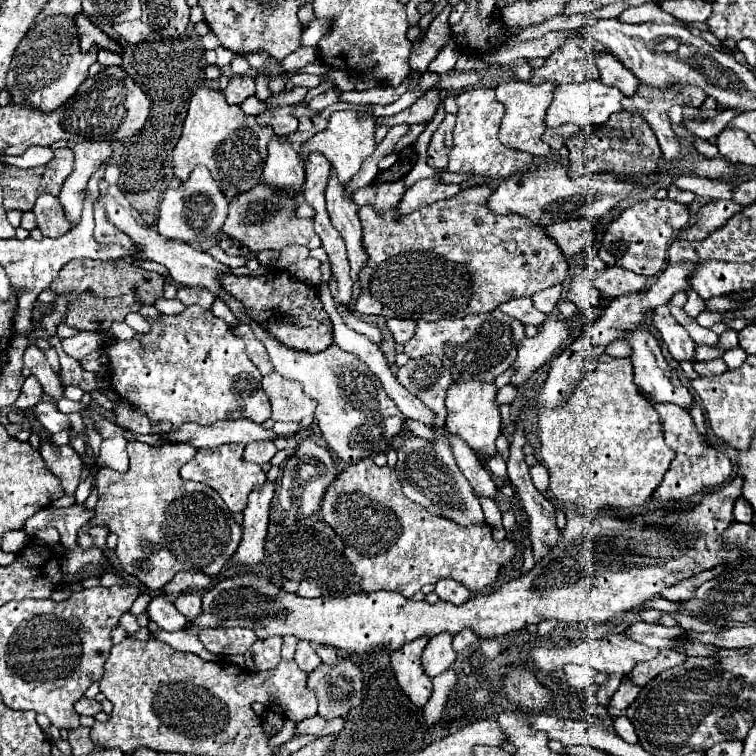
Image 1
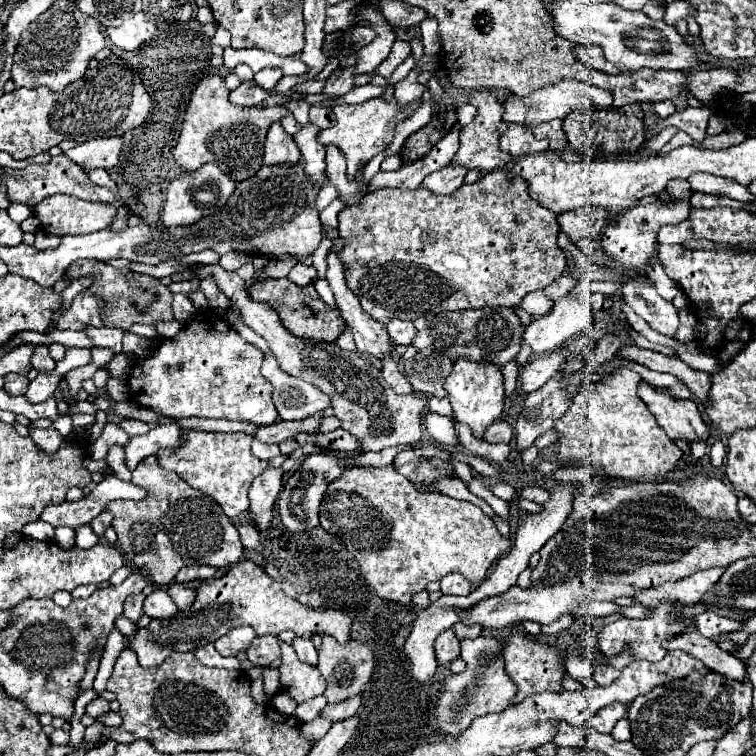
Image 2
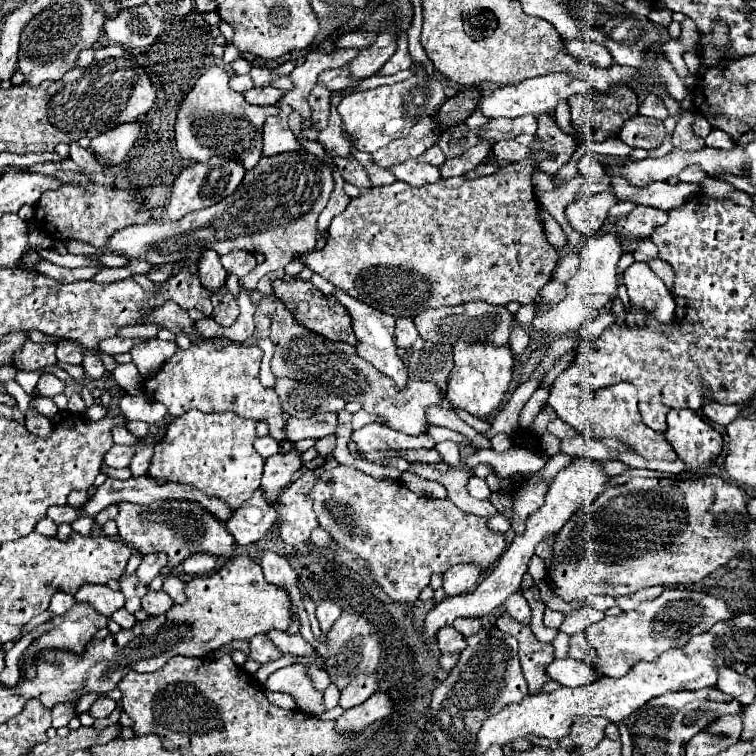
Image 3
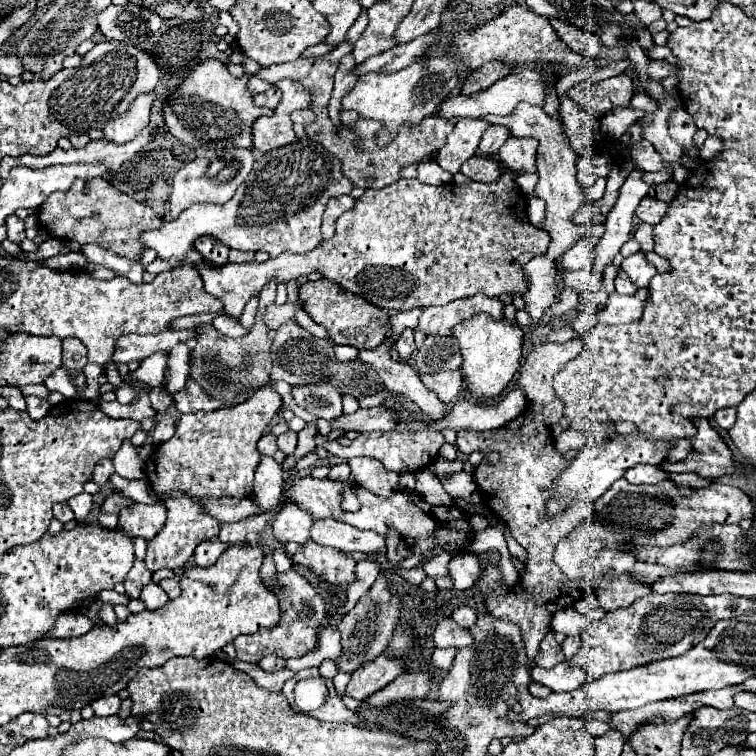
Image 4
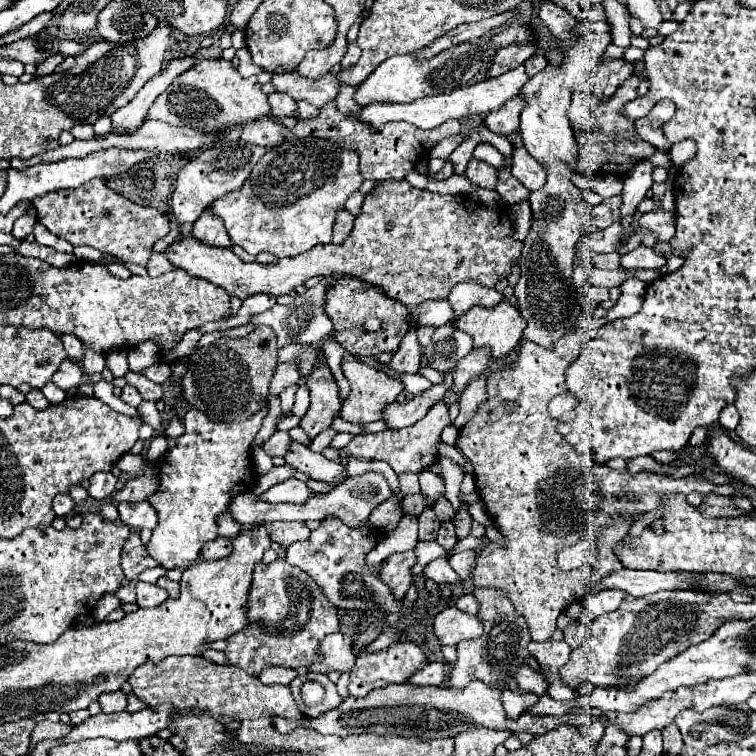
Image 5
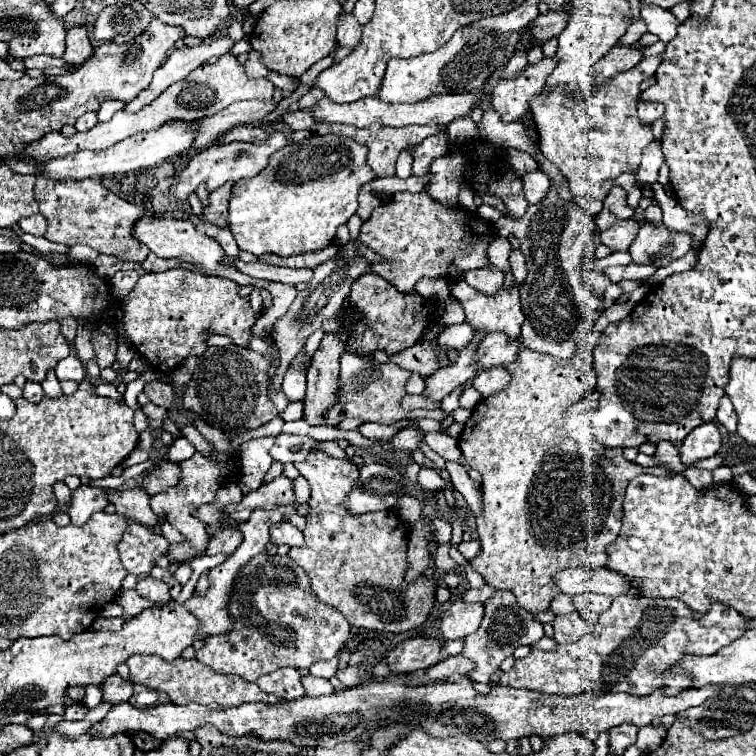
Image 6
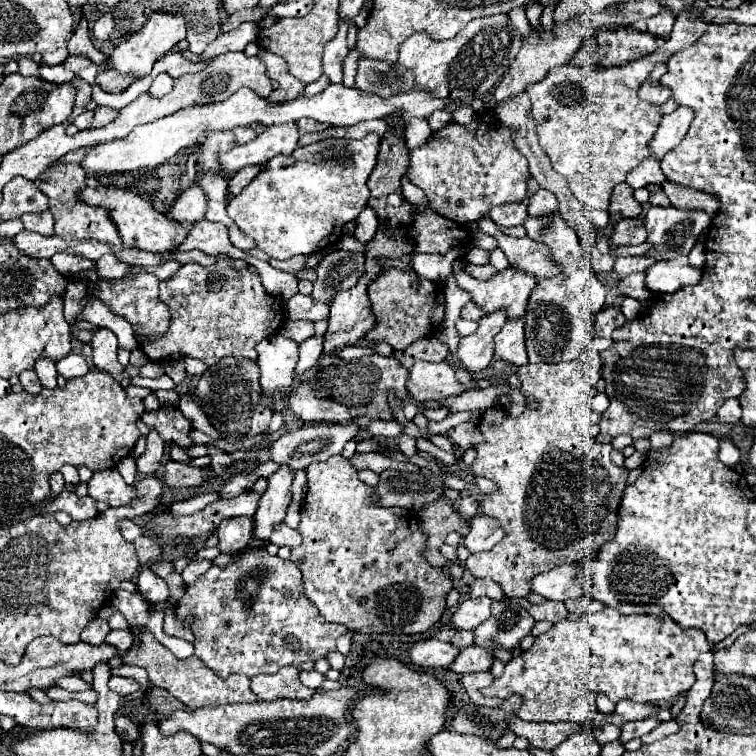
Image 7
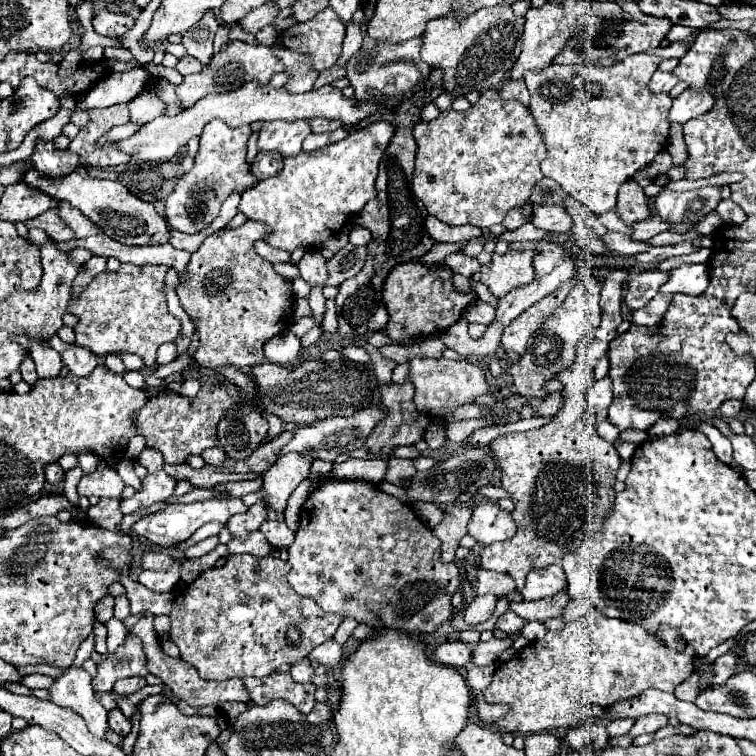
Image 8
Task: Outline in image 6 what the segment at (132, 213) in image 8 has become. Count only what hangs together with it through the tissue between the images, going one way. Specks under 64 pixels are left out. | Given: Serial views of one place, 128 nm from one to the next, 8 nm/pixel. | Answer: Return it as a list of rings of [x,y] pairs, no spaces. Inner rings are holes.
[[[144,214],[140,220],[136,220],[134,238],[138,242],[146,244],[160,258],[186,260],[186,262],[202,268],[202,270],[218,268],[220,266],[220,258],[224,256],[222,246],[214,238],[206,236],[204,232],[200,232],[190,220],[168,220],[168,218],[158,218],[158,216]]]

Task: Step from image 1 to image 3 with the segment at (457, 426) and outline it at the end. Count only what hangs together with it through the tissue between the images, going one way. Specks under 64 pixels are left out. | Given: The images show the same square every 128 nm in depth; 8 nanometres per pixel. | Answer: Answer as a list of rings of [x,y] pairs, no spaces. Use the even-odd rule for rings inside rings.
[[[456,342],[454,368],[448,378],[446,398],[452,406],[460,406],[476,418],[488,418],[498,410],[514,372],[514,354],[510,346],[494,346],[490,342]]]

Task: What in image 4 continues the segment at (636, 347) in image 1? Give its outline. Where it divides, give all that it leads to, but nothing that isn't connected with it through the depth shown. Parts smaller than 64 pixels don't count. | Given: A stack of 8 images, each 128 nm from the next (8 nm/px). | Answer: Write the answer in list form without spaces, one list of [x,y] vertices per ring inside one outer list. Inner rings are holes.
[[[696,420],[696,436],[692,438],[694,450],[686,460],[663,462],[666,472],[696,472],[704,478],[720,478],[736,472],[736,460],[732,450],[720,438],[720,434],[710,426],[708,420]]]

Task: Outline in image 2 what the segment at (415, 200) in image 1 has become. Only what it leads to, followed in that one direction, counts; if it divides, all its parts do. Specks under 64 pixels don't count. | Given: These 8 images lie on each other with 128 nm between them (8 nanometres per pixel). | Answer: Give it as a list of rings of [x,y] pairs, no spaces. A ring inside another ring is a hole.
[[[446,164],[446,168],[440,168],[432,174],[428,174],[422,182],[422,188],[434,192],[434,194],[452,194],[458,190],[464,182],[466,168],[460,168],[458,164]]]

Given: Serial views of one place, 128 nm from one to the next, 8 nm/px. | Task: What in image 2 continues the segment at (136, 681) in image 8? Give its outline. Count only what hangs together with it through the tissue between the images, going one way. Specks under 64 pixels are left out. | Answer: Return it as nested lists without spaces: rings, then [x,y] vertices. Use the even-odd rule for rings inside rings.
[[[94,698],[88,706],[86,706],[86,714],[92,718],[98,718],[102,714],[110,712],[110,702],[106,702],[104,698]]]

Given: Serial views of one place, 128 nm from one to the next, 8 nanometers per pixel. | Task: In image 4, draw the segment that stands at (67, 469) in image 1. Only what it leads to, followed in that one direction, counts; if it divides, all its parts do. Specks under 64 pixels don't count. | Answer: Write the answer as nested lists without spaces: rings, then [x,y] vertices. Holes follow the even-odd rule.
[[[28,396],[26,398],[26,412],[32,416],[32,420],[40,420],[46,416],[46,412],[50,410],[50,402],[44,398],[36,398],[36,396]]]

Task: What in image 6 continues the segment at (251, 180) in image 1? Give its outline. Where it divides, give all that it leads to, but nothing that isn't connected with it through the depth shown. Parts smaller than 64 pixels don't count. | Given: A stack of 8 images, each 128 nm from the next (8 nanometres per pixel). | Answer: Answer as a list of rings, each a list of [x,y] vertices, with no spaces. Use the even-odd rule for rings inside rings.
[[[224,54],[216,62],[202,64],[196,70],[192,70],[186,80],[172,84],[152,104],[144,106],[136,114],[120,110],[114,114],[114,118],[110,122],[98,122],[88,132],[78,132],[72,138],[64,138],[60,132],[50,132],[48,136],[42,136],[42,140],[38,140],[36,144],[26,144],[22,148],[22,152],[18,152],[16,156],[4,156],[2,162],[8,162],[10,158],[18,158],[18,160],[32,158],[36,162],[48,162],[54,158],[74,154],[78,150],[104,150],[110,144],[124,140],[126,136],[134,136],[136,132],[142,132],[142,130],[154,130],[166,120],[200,120],[200,118],[206,118],[206,116],[212,116],[216,112],[224,110],[232,102],[250,100],[250,98],[266,100],[266,98],[272,98],[272,94],[274,94],[274,86],[268,78],[248,78],[244,66],[236,60],[236,56]]]

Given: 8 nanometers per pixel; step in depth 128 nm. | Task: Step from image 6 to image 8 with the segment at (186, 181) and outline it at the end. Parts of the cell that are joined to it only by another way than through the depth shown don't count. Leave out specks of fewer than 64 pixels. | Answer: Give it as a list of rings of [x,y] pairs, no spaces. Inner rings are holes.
[[[272,120],[264,122],[258,134],[260,134],[258,138],[260,150],[276,150],[284,156],[294,156],[302,150],[302,142],[308,134],[312,134],[312,130],[308,120],[296,120],[296,122]]]

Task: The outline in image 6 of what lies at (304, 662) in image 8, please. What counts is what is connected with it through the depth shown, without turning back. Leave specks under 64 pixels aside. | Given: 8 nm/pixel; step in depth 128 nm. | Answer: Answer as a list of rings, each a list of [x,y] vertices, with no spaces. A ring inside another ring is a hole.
[[[312,674],[302,676],[302,686],[306,688],[306,696],[326,696],[334,692],[334,688],[326,678],[316,678]]]

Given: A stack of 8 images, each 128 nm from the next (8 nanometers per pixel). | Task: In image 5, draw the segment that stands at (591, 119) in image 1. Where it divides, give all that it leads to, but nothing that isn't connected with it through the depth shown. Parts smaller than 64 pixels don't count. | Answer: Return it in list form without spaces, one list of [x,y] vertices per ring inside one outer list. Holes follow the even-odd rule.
[[[518,66],[514,70],[508,70],[496,78],[488,78],[482,80],[474,86],[464,86],[464,88],[456,88],[450,94],[440,94],[440,96],[424,96],[420,100],[408,102],[408,104],[384,104],[384,102],[372,102],[368,106],[362,106],[360,112],[354,114],[354,118],[358,118],[364,124],[372,124],[372,126],[382,126],[388,122],[396,122],[396,120],[404,120],[416,128],[422,130],[432,130],[438,128],[440,124],[444,124],[446,120],[454,118],[460,120],[464,116],[472,116],[472,114],[488,114],[498,110],[506,100],[514,98],[516,92],[520,92],[520,88],[528,82],[528,74],[524,70],[524,66]]]

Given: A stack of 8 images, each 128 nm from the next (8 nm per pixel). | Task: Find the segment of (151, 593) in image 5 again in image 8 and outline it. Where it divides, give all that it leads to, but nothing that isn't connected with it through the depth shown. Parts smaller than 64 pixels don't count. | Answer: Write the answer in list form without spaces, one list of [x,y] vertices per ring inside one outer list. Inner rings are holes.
[[[174,562],[172,568],[164,572],[142,570],[142,574],[138,576],[138,582],[154,592],[170,592],[176,586],[176,582],[180,580],[180,570],[182,570],[180,562]]]

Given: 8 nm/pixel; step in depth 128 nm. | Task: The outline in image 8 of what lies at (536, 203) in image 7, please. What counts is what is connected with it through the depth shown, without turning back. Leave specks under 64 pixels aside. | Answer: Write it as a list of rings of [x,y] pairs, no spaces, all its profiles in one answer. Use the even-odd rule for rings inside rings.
[[[536,206],[534,208],[534,220],[532,220],[532,224],[536,228],[540,228],[540,230],[562,234],[562,232],[570,232],[572,218],[560,206]]]

